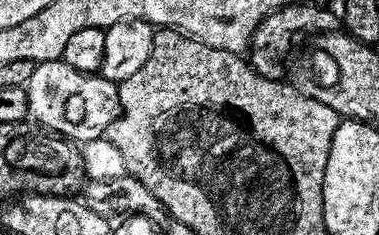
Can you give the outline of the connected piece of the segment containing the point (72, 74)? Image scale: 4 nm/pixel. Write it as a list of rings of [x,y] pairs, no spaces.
[[[63,58],[37,62],[26,90],[29,116],[76,145],[105,138],[112,122],[120,116],[119,86],[100,73],[74,69]]]

